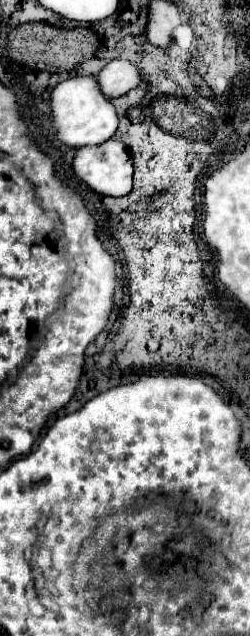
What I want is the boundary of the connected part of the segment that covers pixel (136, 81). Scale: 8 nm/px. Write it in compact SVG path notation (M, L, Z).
M117 59L117 61L111 61L109 65L105 65L99 73L99 85L101 85L101 91L105 95L111 95L111 97L121 97L125 95L127 91L139 87L145 79L143 71L131 63L131 61L125 61L125 59Z

